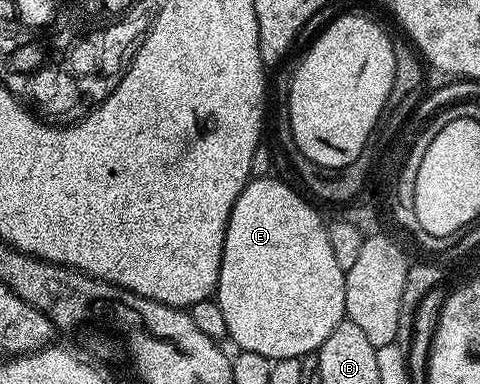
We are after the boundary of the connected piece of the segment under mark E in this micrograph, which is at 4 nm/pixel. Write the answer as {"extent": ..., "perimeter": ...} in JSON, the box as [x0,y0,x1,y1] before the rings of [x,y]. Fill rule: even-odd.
{"extent":[215,177,346,361],"perimeter":[[[274,177],[250,178],[243,189],[243,193],[239,193],[239,197],[231,209],[231,217],[229,218],[227,233],[225,234],[225,244],[223,245],[223,261],[219,269],[219,281],[217,282],[217,290],[215,292],[215,302],[219,305],[219,309],[223,309],[223,318],[227,320],[227,329],[229,330],[228,338],[230,340],[233,339],[233,343],[237,346],[237,349],[250,351],[251,353],[259,353],[263,357],[274,361],[278,359],[301,359],[304,356],[314,354],[317,348],[323,345],[323,341],[327,341],[327,337],[331,337],[335,325],[339,325],[341,320],[346,318],[346,271],[341,268],[339,261],[335,261],[335,252],[331,249],[329,228],[326,220],[321,220],[320,213],[317,212],[295,188],[288,187],[281,179],[273,178]]]}

